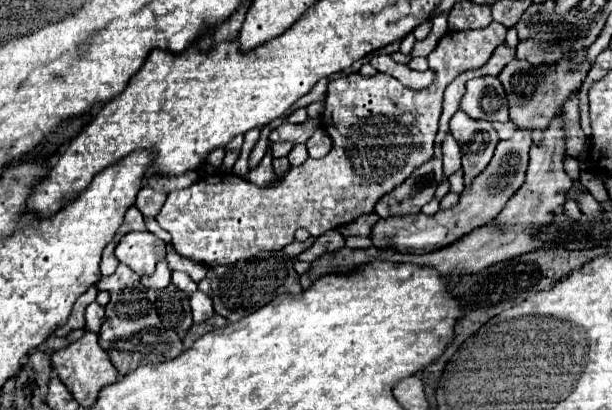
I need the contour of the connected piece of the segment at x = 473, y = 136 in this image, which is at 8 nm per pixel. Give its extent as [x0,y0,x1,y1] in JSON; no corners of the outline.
[451,111,499,183]

